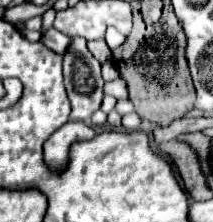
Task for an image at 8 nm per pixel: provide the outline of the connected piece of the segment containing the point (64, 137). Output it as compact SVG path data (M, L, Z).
M67 122L57 132L53 132L45 142L45 152L43 152L45 164L51 170L65 170L69 162L71 144L79 140L91 140L93 136L95 136L95 130L85 126L83 122Z

